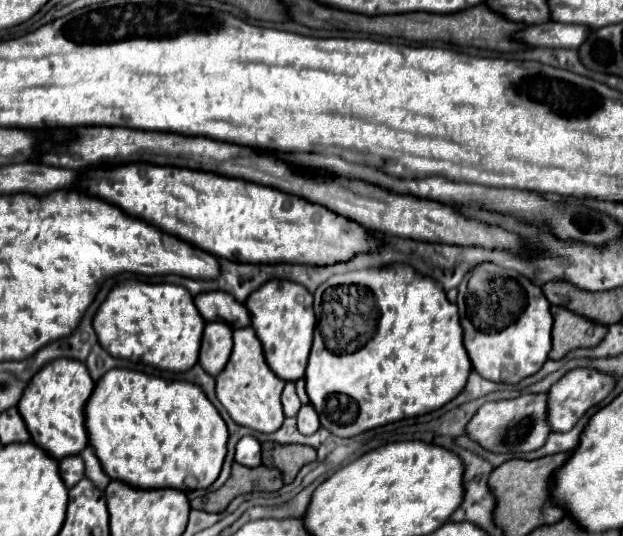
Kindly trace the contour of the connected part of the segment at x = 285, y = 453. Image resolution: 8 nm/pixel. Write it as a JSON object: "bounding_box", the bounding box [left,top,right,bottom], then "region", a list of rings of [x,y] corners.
{"bounding_box":[262,441,316,483],"region":[[[272,441],[262,443],[262,463],[264,463],[266,467],[278,469],[278,471],[282,473],[282,477],[284,477],[284,483],[292,483],[294,477],[296,477],[296,473],[298,473],[306,463],[312,463],[312,461],[316,461],[316,451],[314,451],[312,447],[308,447],[308,445],[276,445],[276,443],[272,443]]]}

